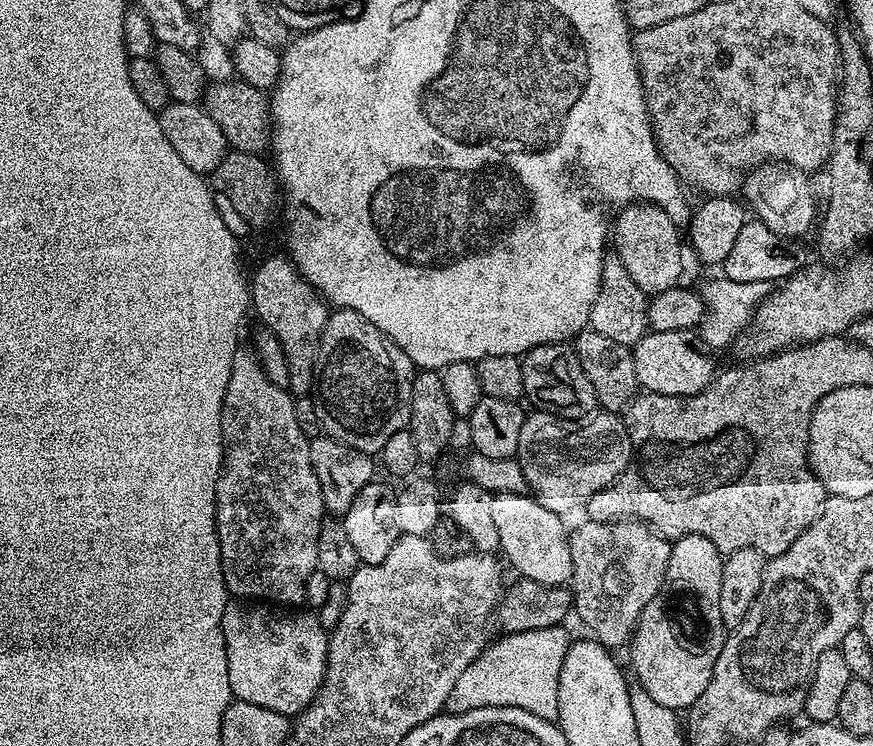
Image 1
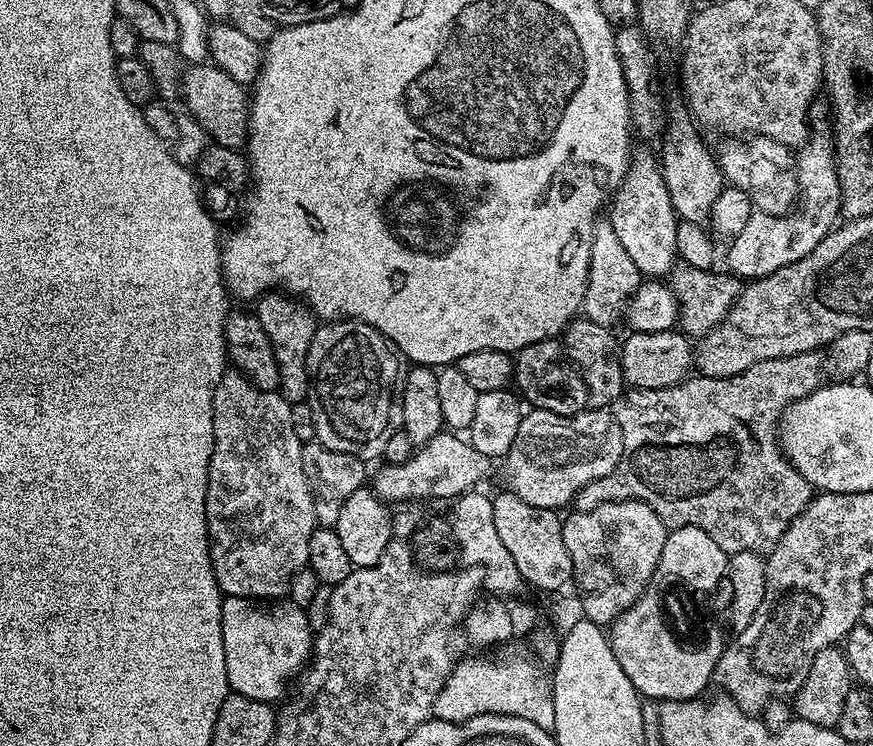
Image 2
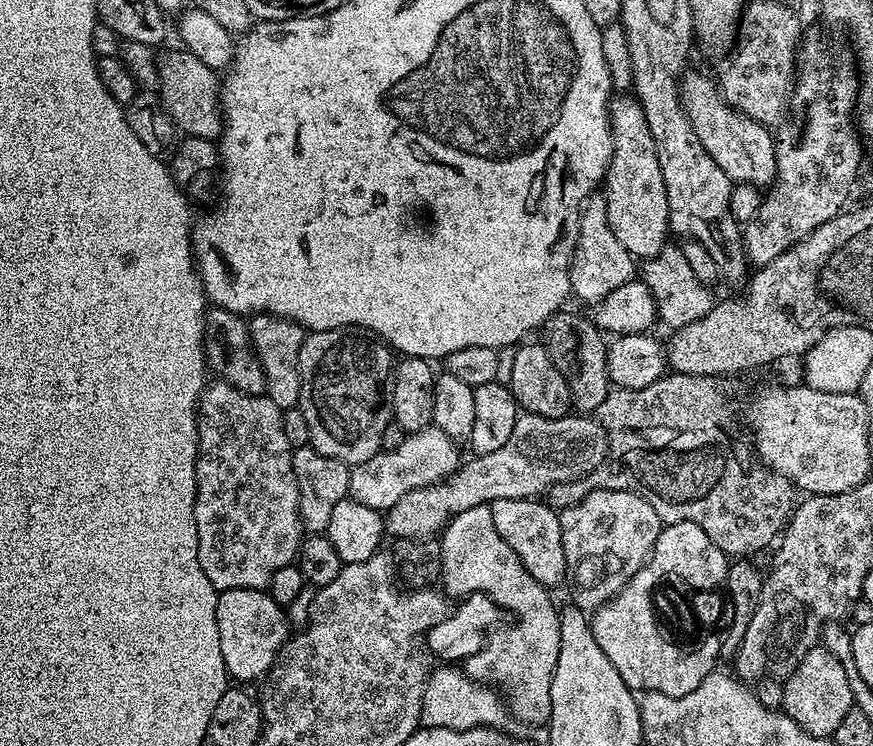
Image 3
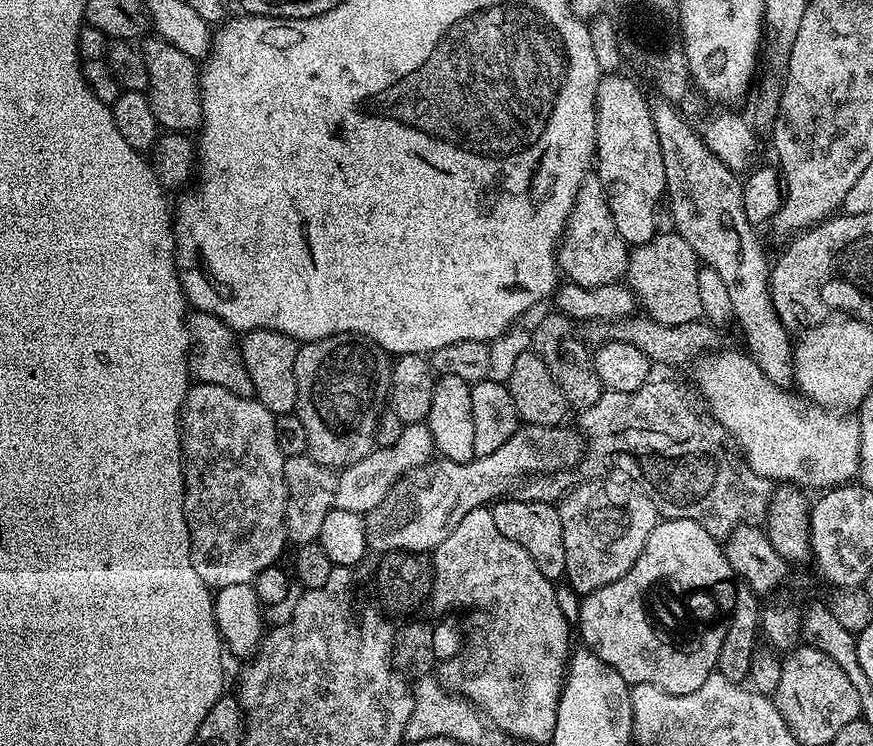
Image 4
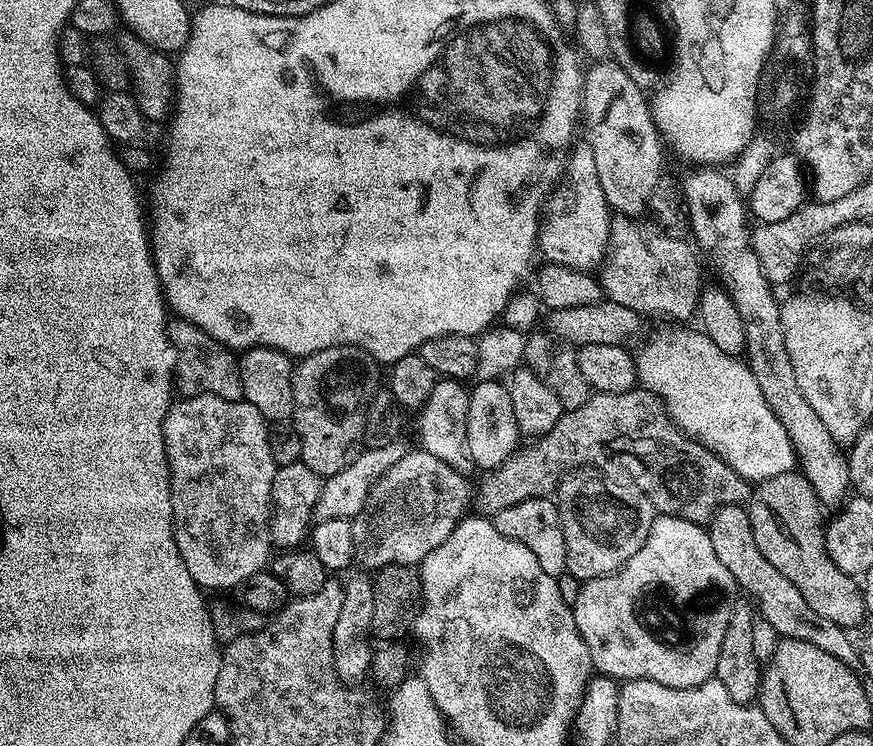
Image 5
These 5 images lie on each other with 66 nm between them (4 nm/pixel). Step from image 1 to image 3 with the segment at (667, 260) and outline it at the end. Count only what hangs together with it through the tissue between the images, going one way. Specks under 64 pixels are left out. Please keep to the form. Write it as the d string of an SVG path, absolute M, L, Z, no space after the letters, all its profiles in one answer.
M624 94L619 96L615 97L609 103L609 116L611 118L613 132L613 152L611 164L608 167L608 170L605 172L604 187L606 186L606 190L604 190L604 197L607 202L607 217L610 221L610 228L614 230L614 234L617 235L618 240L622 242L624 247L626 247L626 250L630 251L632 256L635 257L637 261L643 262L652 259L653 256L657 256L658 253L660 253L661 250L667 245L668 240L666 240L666 238L667 236L670 236L668 200L664 184L664 176L662 176L662 168L660 168L660 162L657 154L657 148L655 146L652 132L650 132L650 128L647 124L643 108L640 106L638 100L636 100L635 97L628 96L628 98L626 98L624 96L627 95Z

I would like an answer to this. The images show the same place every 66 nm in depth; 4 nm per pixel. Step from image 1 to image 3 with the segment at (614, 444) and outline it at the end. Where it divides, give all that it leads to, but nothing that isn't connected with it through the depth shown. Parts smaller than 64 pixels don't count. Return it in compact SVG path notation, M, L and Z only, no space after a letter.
M524 412L517 415L514 422L514 431L510 434L509 440L506 442L506 446L502 446L502 450L494 450L490 454L479 454L475 458L466 463L463 463L459 470L457 470L453 476L449 476L446 480L441 480L438 484L431 484L429 488L419 488L418 490L412 490L410 494L406 494L406 498L402 498L395 504L393 508L389 508L386 513L386 532L389 537L399 538L401 540L426 540L435 537L437 533L443 529L444 525L448 523L452 517L462 514L462 510L470 510L474 506L482 506L483 504L491 505L495 500L501 500L502 498L518 498L519 500L531 500L533 498L543 497L551 488L558 486L559 484L569 484L572 480L583 481L586 476L590 475L604 459L608 460L610 456L610 445L608 442L608 431L604 429L603 424L599 419L593 418L588 414L569 414L562 418L542 418L538 414L530 414Z

